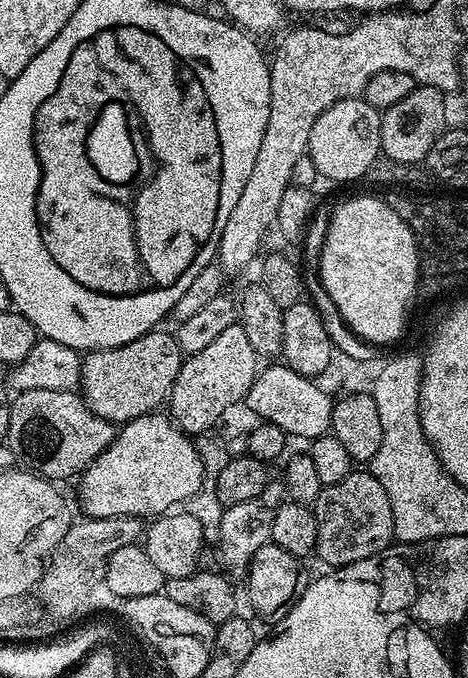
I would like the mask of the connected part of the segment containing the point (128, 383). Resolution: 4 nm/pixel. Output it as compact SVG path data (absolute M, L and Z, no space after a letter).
M160 331L142 334L142 338L134 338L134 342L126 342L126 346L99 348L81 359L78 392L84 399L84 405L94 414L98 414L98 418L106 418L113 426L123 426L129 420L155 413L159 409L156 407L159 404L161 407L167 401L174 386L174 378L178 378L182 353L173 333Z

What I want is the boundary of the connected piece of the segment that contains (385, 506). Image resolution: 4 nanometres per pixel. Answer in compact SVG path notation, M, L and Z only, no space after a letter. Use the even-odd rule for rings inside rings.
M354 470L342 478L342 482L323 485L311 509L318 526L315 555L321 556L332 568L378 556L393 543L394 518L390 514L390 500L371 471Z

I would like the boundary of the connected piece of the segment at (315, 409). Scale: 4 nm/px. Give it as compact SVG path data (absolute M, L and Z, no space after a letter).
M280 362L263 367L251 384L244 399L244 406L261 421L278 426L289 437L313 440L325 435L332 425L333 399L311 377L298 374Z

